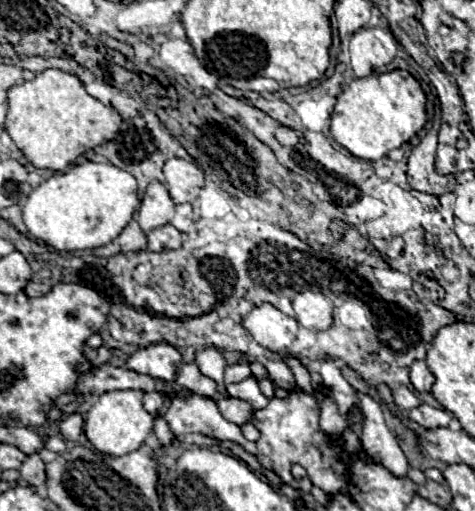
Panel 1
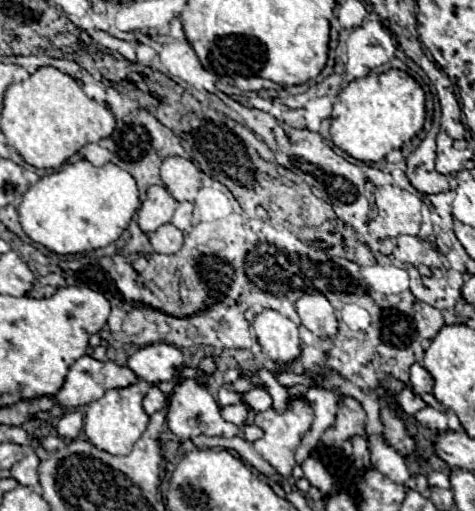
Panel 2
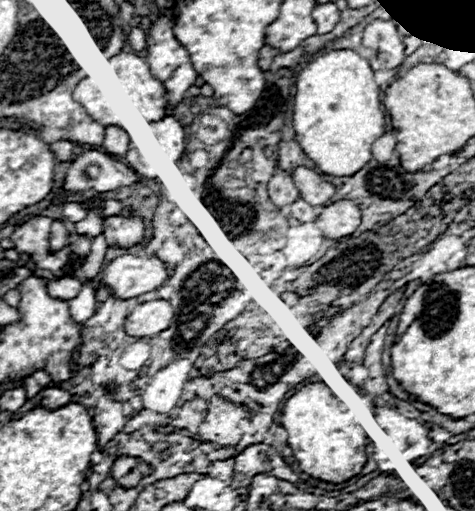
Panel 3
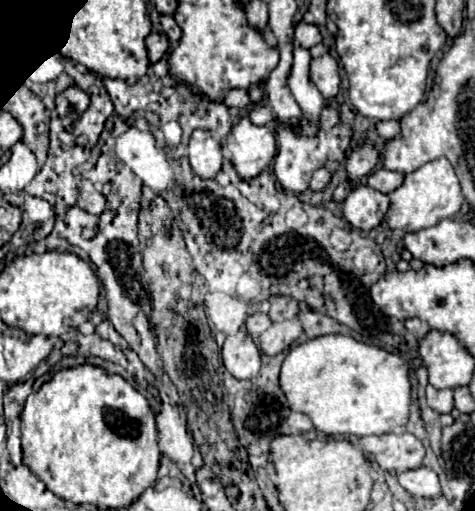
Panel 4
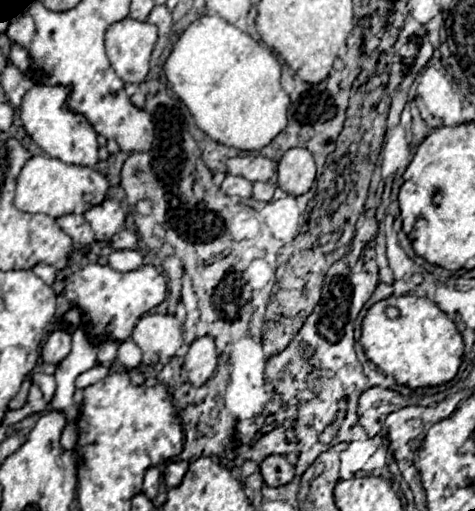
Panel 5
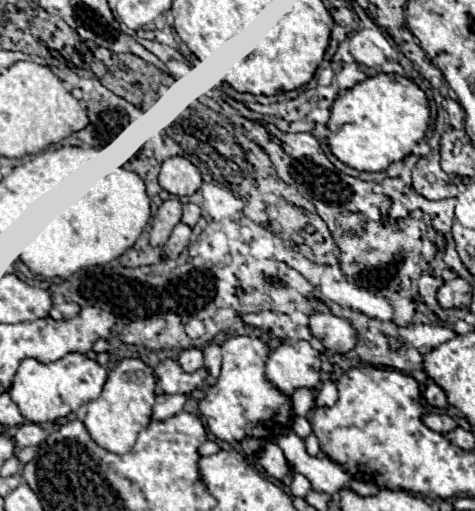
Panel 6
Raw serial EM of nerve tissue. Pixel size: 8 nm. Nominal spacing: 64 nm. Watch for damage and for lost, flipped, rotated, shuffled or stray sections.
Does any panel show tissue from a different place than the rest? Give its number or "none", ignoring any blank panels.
none

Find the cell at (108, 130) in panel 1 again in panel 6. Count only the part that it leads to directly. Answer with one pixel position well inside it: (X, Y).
(23, 110)

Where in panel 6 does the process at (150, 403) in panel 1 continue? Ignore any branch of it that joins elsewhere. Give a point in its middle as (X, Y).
(167, 405)

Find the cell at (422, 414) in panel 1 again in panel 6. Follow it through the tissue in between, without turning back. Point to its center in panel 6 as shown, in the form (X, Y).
(459, 438)

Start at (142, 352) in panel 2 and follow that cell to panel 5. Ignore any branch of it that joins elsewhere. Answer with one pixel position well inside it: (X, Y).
(106, 219)

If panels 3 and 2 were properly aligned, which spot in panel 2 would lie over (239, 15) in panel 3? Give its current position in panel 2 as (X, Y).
(14, 332)

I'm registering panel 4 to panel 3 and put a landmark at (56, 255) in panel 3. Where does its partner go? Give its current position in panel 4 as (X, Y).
(293, 89)

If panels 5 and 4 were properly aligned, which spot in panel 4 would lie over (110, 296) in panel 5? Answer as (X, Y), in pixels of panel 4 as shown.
(315, 146)

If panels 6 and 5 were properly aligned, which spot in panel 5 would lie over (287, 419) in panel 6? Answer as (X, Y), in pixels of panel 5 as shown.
(102, 347)

